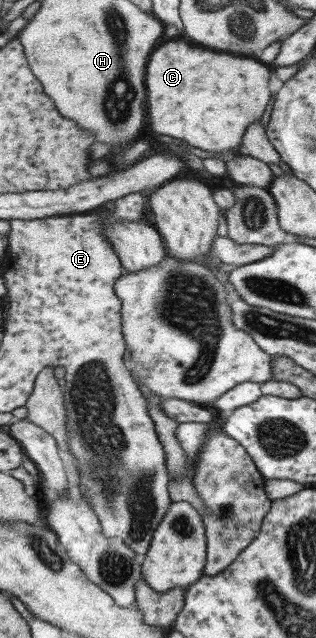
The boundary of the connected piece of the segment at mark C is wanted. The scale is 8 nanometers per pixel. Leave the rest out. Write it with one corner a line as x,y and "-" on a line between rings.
178,38
154,49
148,56
143,79
146,90
145,115
152,132
180,139
202,151
234,155
239,153
246,126
260,120
270,99
270,73
254,56
213,51

